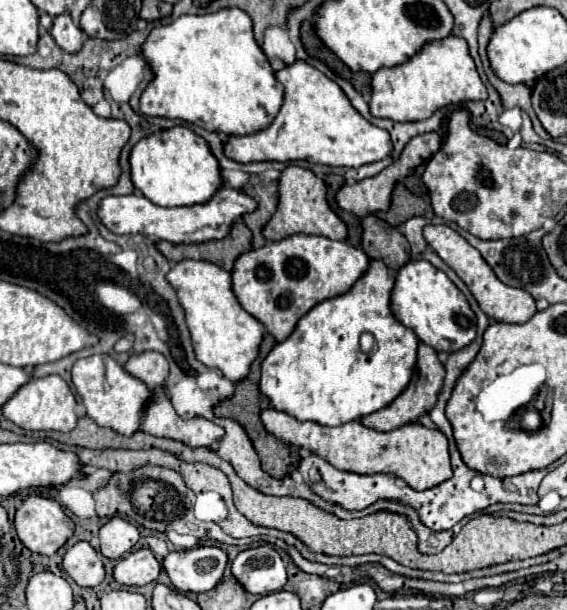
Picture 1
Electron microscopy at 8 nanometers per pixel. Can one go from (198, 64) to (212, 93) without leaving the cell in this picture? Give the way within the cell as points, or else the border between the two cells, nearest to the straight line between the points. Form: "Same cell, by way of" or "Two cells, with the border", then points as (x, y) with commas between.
Same cell, by way of (201, 79)

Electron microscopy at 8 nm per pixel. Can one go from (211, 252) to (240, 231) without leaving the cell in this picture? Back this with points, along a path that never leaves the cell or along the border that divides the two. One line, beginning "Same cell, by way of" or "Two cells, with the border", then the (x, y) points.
Same cell, by way of (229, 250)

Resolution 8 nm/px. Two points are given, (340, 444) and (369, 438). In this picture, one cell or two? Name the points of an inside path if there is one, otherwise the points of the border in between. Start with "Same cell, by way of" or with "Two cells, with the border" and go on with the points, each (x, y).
Same cell, by way of (354, 443)

